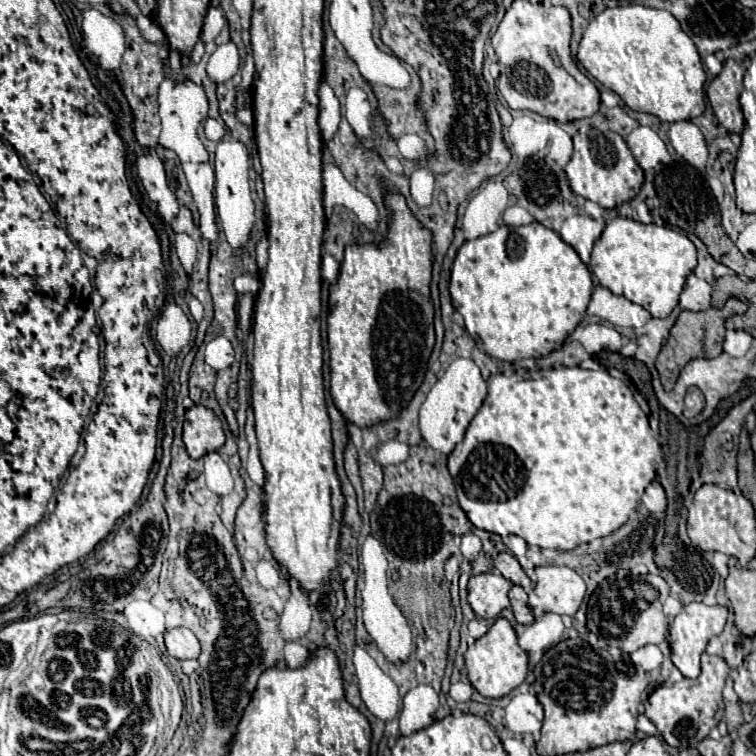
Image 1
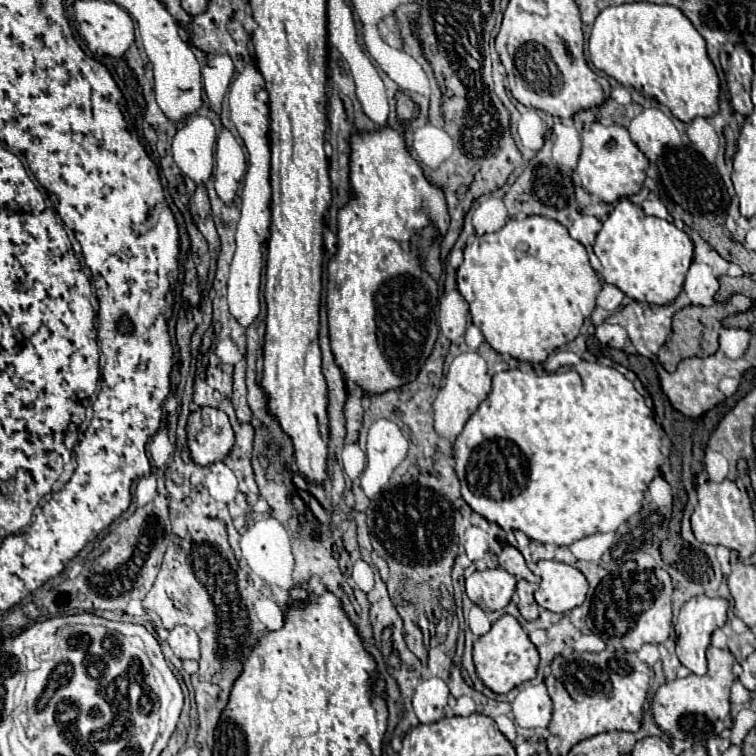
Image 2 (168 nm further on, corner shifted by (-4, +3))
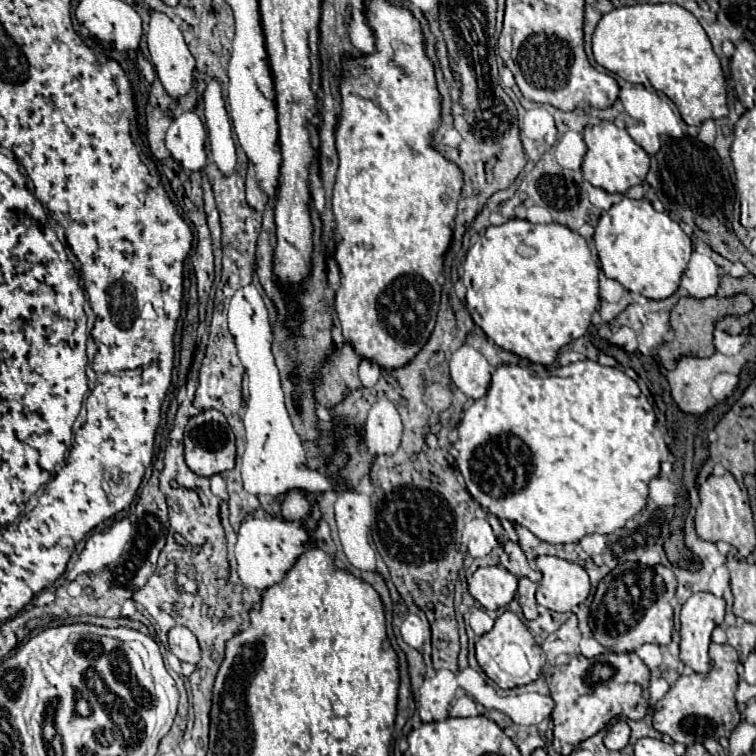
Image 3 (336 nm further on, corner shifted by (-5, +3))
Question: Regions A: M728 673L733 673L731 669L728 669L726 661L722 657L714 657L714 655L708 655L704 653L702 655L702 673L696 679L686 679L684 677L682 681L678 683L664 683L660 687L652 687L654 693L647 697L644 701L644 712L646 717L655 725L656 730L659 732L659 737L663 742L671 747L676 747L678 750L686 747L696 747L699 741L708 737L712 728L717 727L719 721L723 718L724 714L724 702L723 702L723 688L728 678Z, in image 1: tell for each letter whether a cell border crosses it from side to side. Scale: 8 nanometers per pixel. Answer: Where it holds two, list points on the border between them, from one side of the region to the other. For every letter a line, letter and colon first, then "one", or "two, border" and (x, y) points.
A: one

